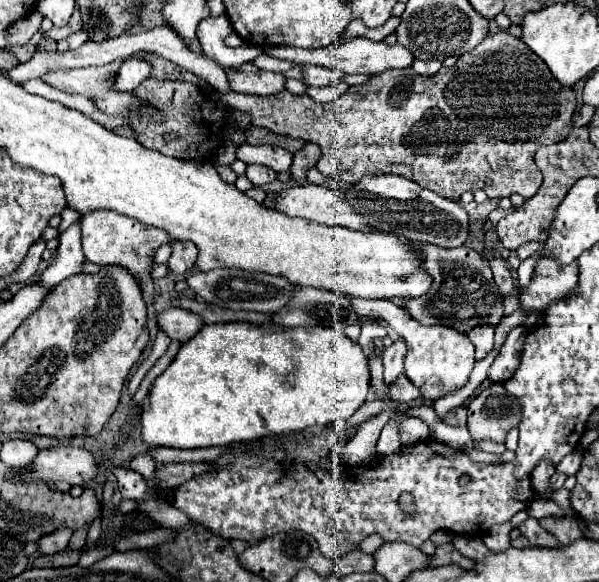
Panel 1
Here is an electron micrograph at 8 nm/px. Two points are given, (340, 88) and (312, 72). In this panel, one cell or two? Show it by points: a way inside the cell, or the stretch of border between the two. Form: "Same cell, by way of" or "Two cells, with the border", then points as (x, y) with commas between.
Two cells, with the border (306, 88), (321, 88), (333, 86), (336, 85), (341, 79)

